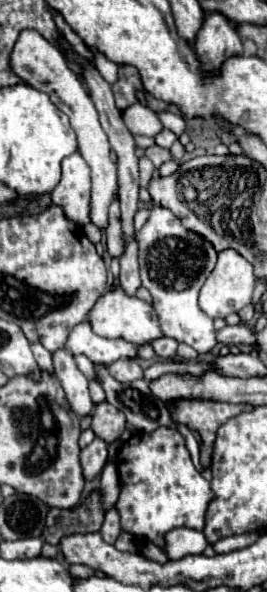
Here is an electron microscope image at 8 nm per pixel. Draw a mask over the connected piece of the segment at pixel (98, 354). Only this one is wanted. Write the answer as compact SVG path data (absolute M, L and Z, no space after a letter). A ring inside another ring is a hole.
M82 321L78 323L78 327L74 327L74 331L70 331L66 349L72 351L74 355L82 353L88 359L92 359L94 363L104 363L104 365L110 365L120 357L136 357L134 343L122 341L122 339L98 337L92 331L90 321Z

